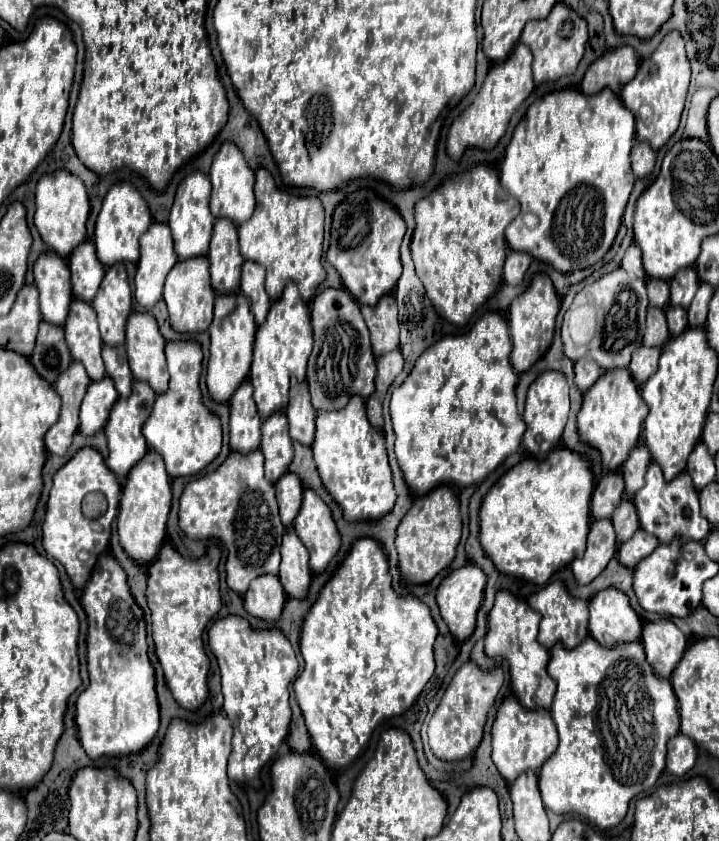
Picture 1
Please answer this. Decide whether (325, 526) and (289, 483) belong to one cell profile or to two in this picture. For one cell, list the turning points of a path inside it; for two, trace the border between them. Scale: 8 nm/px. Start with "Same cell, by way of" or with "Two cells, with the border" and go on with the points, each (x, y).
Two cells, with the border (292, 528), (292, 526), (294, 525), (294, 520), (296, 519), (296, 516), (299, 514), (301, 508), (304, 486)

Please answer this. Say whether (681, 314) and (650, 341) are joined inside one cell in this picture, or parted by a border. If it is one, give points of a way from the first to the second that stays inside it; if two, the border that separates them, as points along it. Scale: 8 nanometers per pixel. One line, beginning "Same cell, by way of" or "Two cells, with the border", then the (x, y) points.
Two cells, with the border (665, 309), (664, 314), (666, 315), (666, 322), (668, 325), (670, 336)

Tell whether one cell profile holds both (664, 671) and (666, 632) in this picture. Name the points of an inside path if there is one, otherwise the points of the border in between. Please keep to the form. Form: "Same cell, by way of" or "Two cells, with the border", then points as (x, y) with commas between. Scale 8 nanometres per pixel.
Same cell, by way of (674, 649)

